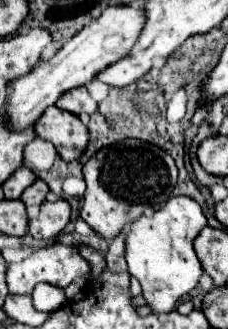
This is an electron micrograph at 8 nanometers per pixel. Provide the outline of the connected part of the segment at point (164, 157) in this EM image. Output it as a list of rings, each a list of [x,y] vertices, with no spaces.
[[[123,139],[97,151],[83,165],[83,175],[87,191],[83,195],[81,219],[107,241],[115,239],[131,221],[141,217],[145,207],[159,209],[165,205],[177,183],[177,167],[171,155],[139,139]]]

